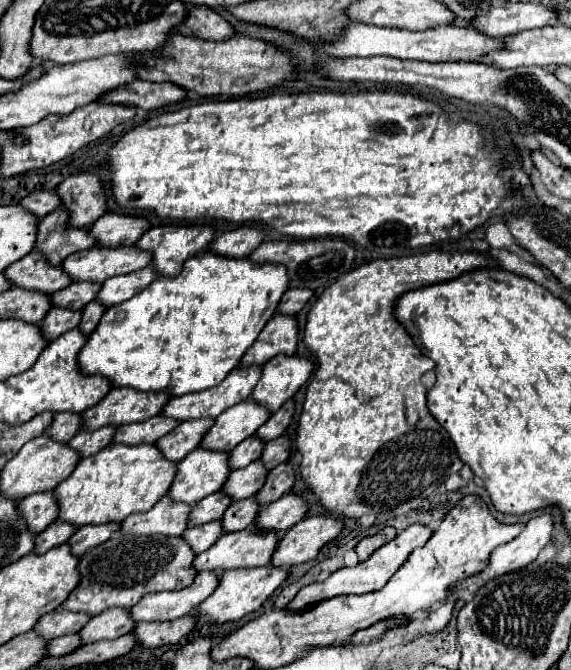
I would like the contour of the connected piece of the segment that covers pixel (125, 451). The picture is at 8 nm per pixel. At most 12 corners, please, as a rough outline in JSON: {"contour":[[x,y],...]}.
{"contour":[[109,445],[53,495],[73,527],[121,523],[169,489],[155,445]]}

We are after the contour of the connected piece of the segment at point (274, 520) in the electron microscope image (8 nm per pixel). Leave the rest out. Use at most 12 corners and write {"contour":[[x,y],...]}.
{"contour":[[285,495],[259,511],[255,525],[281,535],[305,517],[307,503]]}

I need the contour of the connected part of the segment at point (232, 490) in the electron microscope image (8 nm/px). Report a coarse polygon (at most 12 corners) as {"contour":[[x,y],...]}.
{"contour":[[253,461],[231,471],[221,491],[233,501],[253,497],[267,469]]}

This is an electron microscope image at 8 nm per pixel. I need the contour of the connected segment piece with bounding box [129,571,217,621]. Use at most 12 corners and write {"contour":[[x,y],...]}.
{"contour":[[201,571],[189,587],[145,595],[129,609],[133,621],[189,615],[217,587]]}

